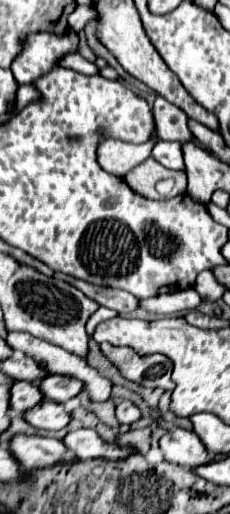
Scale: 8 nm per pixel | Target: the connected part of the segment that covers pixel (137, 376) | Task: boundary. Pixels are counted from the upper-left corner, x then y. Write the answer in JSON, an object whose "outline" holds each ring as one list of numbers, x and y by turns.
{"outline":[[108,342,100,344,102,352,112,360,112,364,122,372,124,378,138,382,146,388,162,388,174,390,172,374,172,360,164,354,152,356,138,356,132,348,126,346,112,346]]}

